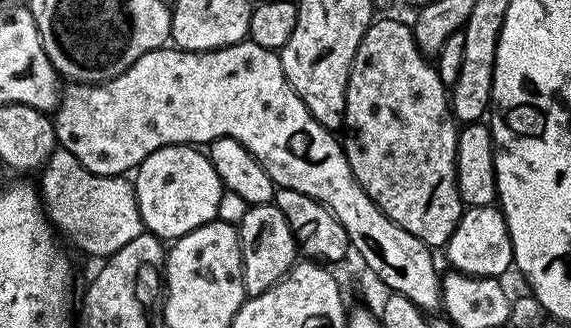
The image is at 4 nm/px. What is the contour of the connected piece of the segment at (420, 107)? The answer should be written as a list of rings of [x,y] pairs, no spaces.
[[[376,19],[367,26],[366,32],[362,34],[362,40],[356,49],[356,57],[350,66],[350,76],[346,86],[346,118],[344,120],[346,139],[344,135],[344,146],[348,157],[348,165],[352,169],[356,181],[364,189],[364,193],[368,193],[368,197],[372,197],[374,204],[389,219],[396,221],[396,225],[400,225],[400,229],[408,229],[408,233],[412,233],[412,237],[416,237],[431,249],[437,249],[437,247],[442,249],[449,243],[456,225],[462,219],[464,210],[464,204],[458,192],[458,178],[456,177],[456,145],[458,144],[460,127],[455,120],[453,111],[450,110],[447,84],[440,81],[437,66],[427,56],[423,55],[416,45],[413,26],[409,22],[401,23],[398,19]]]

